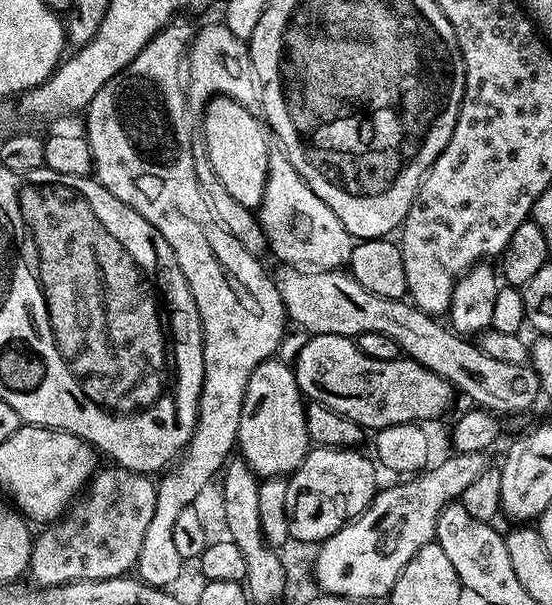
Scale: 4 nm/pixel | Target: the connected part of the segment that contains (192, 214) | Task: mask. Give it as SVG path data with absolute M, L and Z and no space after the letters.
M177 16L168 25L161 28L148 41L146 48L142 48L142 52L138 52L138 56L134 56L134 60L130 60L130 64L126 64L126 68L122 68L122 72L118 72L118 76L114 76L112 82L106 83L102 88L102 92L98 92L98 96L94 96L94 100L90 100L86 111L86 117L88 117L86 137L88 139L88 147L92 153L92 169L96 181L104 185L111 194L118 196L118 200L122 200L122 204L130 204L130 208L134 208L134 212L146 216L146 220L150 220L150 224L154 224L154 228L158 232L162 232L162 236L166 236L166 244L170 244L170 248L174 248L174 256L180 261L182 276L186 276L188 287L194 296L194 304L198 308L198 316L200 317L200 327L204 333L204 379L202 380L202 388L200 389L200 407L198 408L196 427L192 433L191 440L184 447L184 453L180 455L175 465L163 471L162 477L156 482L154 516L150 519L150 524L146 528L146 537L142 539L142 552L138 556L134 567L135 573L138 575L140 581L145 582L147 586L158 586L161 588L171 587L171 582L176 582L180 578L182 559L178 556L176 549L174 549L174 523L178 520L178 515L182 512L182 508L190 506L195 500L195 497L198 496L198 492L206 484L212 482L223 471L226 463L229 461L230 455L237 445L236 437L238 436L238 424L242 416L242 400L246 396L246 384L250 380L250 372L254 372L254 368L258 368L258 364L262 364L279 351L280 341L283 340L286 333L286 325L284 326L284 322L286 323L284 305L280 299L280 293L276 287L273 275L271 273L267 274L264 271L264 266L260 263L263 261L257 255L246 252L246 248L242 248L242 244L238 244L238 240L234 240L234 236L230 236L230 232L226 232L226 228L220 225L220 221L216 218L216 212L209 204L207 196L204 195L204 189L200 187L200 181L197 180L196 173L194 172L194 156L192 155L194 131L188 127L188 106L190 107L190 102L186 97L185 83L182 81L182 67L186 62L188 47L192 45L194 26L191 26L184 18L187 17Z

